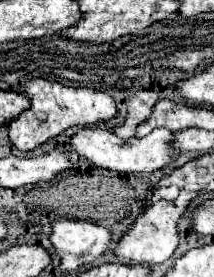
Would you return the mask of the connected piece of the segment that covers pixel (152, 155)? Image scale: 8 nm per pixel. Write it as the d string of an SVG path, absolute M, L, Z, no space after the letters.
M93 125L93 127L81 127L75 135L71 135L69 147L77 155L89 159L93 165L103 169L111 169L119 173L141 173L141 171L149 173L167 165L169 161L177 157L177 151L171 151L171 147L167 147L169 139L171 139L171 133L167 129L153 129L149 135L141 139L121 139L107 129Z

